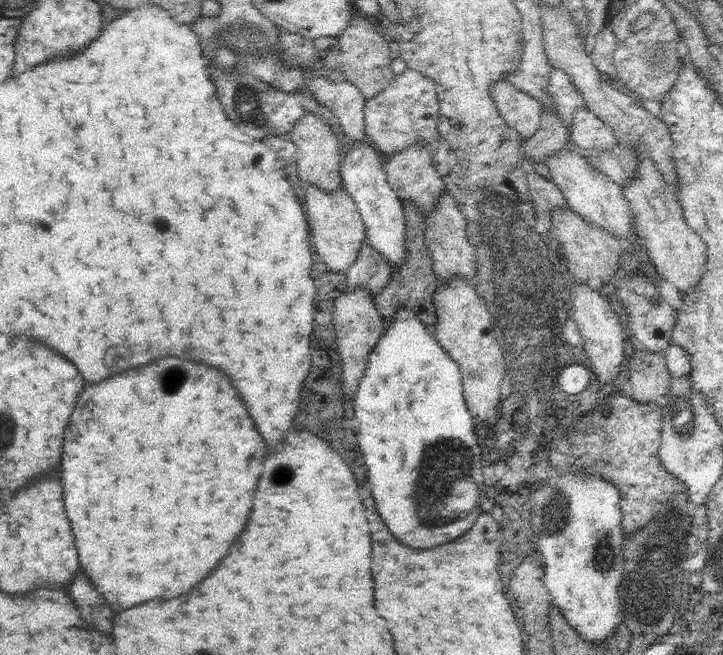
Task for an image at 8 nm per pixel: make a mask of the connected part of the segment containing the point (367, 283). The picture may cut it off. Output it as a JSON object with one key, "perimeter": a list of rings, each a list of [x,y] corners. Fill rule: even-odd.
{"perimeter":[[[365,238],[358,251],[356,263],[343,275],[345,289],[357,290],[359,286],[365,286],[374,297],[390,283],[391,269],[388,259],[374,251]]]}

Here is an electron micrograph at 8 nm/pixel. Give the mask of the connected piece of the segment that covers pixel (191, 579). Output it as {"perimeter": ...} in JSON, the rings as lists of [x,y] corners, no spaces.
{"perimeter":[[[166,358],[166,360],[160,360],[158,364],[148,364],[140,370],[128,370],[100,384],[84,388],[84,392],[80,394],[78,406],[74,408],[66,427],[61,456],[62,464],[60,464],[62,466],[60,484],[64,490],[66,516],[72,524],[72,532],[76,538],[74,542],[78,548],[80,568],[92,580],[94,588],[106,598],[112,612],[128,610],[128,608],[134,608],[154,598],[164,598],[166,592],[170,592],[170,598],[188,594],[192,588],[200,584],[200,580],[208,576],[210,570],[216,568],[216,564],[228,554],[230,544],[244,530],[244,524],[252,512],[252,494],[262,474],[262,464],[266,456],[268,456],[268,448],[262,436],[258,434],[252,418],[248,416],[248,410],[244,402],[240,400],[236,388],[232,388],[230,380],[220,370],[214,370],[206,364],[194,364],[194,362],[180,360],[180,358]]]}

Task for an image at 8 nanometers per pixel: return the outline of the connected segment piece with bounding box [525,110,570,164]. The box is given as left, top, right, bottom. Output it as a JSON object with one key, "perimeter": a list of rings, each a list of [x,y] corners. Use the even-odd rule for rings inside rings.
{"perimeter":[[[543,110],[540,128],[534,136],[527,139],[525,154],[531,160],[544,164],[544,160],[551,154],[556,154],[559,150],[567,148],[568,139],[570,139],[568,127],[558,113]]]}

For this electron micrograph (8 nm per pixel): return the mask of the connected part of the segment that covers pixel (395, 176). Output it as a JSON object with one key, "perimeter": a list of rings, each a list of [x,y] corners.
{"perimeter":[[[419,140],[410,148],[385,159],[385,171],[390,188],[396,193],[396,196],[402,200],[409,200],[419,212],[427,214],[439,203],[441,194],[447,190],[445,182],[436,170],[435,163],[432,160],[432,153],[427,146]]]}

